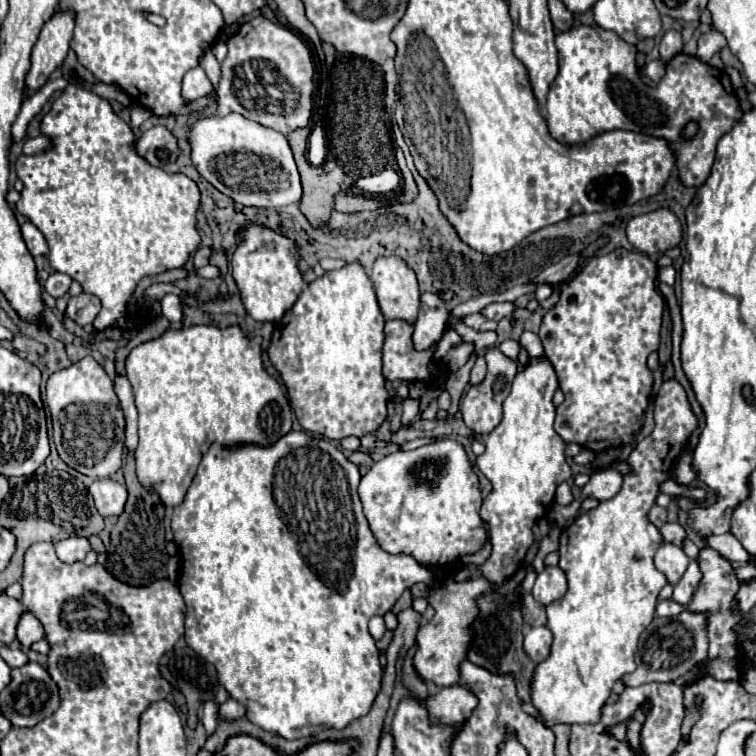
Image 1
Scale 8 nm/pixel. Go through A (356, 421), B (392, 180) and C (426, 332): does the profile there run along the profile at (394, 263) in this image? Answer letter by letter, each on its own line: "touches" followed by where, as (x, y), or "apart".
A: touches (376, 297)
B: apart
C: touches (418, 309)

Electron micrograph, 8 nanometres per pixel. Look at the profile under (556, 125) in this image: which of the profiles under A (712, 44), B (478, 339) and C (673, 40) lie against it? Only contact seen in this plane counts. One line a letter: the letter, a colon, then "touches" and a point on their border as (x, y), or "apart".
A: touches (701, 60)
B: apart
C: touches (673, 56)

